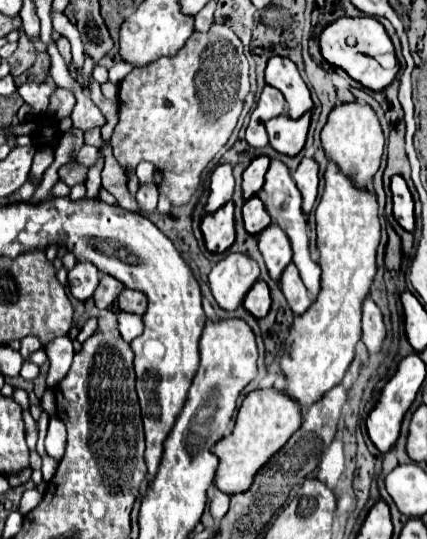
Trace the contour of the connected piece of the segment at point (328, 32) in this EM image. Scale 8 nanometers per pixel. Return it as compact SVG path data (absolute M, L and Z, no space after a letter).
M343 17L339 21L333 21L323 29L319 45L321 45L321 55L331 65L345 69L355 81L359 81L363 87L371 91L387 89L399 73L399 61L395 57L395 47L391 43L391 37L377 19Z

